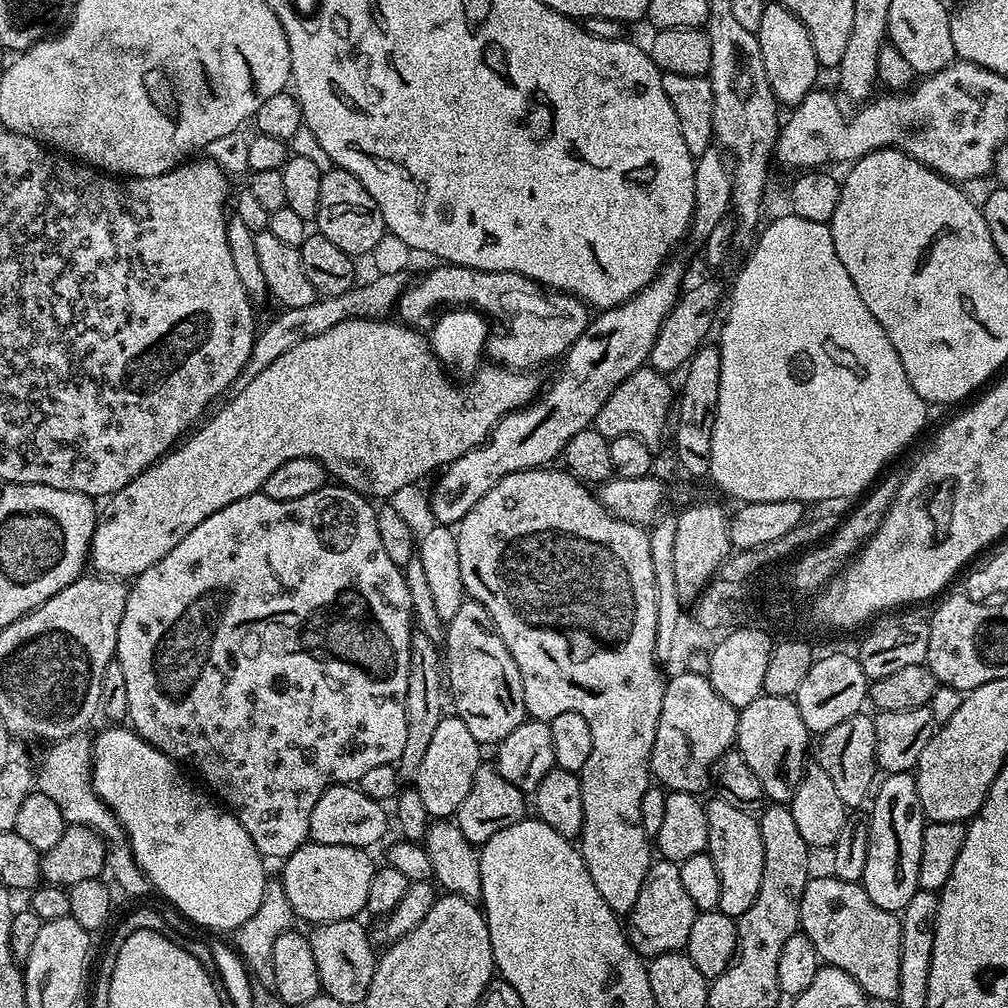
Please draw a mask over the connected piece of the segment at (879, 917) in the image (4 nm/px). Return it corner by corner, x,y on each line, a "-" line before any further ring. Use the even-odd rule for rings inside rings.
831,874
813,875
802,894
799,931
814,942
814,950
827,967
846,970
865,996
873,1001
898,1001
902,958
900,918
897,913
882,910
882,906
874,906
863,883
842,882

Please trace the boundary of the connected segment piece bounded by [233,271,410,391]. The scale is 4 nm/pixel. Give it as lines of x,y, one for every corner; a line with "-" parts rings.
403,271
394,274
379,274
374,279
363,284
353,285
352,289
344,294
317,298
309,306
292,307
283,309
265,329
264,327
257,333
257,338
252,344
251,356
247,360
246,366
235,380
233,389
240,391
253,381
254,377
262,372
275,359
280,358
286,351
292,349
298,342
316,334
324,333
331,326
336,326
338,322
353,319
385,319
388,313
393,313
397,307
401,295
409,287
409,273

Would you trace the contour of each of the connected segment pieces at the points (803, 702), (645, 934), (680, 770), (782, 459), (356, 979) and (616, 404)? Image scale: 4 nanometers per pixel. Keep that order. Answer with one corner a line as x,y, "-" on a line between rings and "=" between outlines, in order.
836,652
833,656
813,659
810,674
798,686
795,702
802,714
802,722
806,722
809,733
823,734
834,730
838,722
846,722
856,712
865,707
868,700
868,675
862,670
859,659
855,655
847,656
844,652
=
657,859
650,870
646,870
642,890
638,890
638,899
634,901
632,911
626,917
628,941
644,958
687,949
690,926
694,926
696,913
694,902
690,902
690,894
686,894
686,889
682,886
679,863
=
689,670
673,675
664,686
662,714
658,714
658,730
654,734
652,747
651,775
655,779
657,776
661,780
657,781
665,789
674,792
703,793
703,788
709,787
712,768
718,762
718,758
735,745
737,726
738,709
730,702
726,702
726,698
722,698
722,694
714,690
707,675
700,675
=
793,214
780,216
773,224
767,224
763,225
762,231
757,235
752,251
747,253
745,260
748,261
741,266
732,288
730,284
726,311
719,325
722,382
718,382
718,410
714,418
714,438
710,442
708,476
726,495
745,504
801,500
805,506
812,506
819,500
848,500
856,495
859,497
873,487
874,481
885,471
883,468
923,430
930,412
929,405
924,403
914,386
910,386
906,370
902,370
902,361
898,359
894,346
890,346
890,338
886,338
886,330
878,326
878,318
870,314
866,302
862,302
862,294
858,294
850,274
846,274
846,266
842,266
834,250
831,227
827,223
810,222
809,219
=
359,919
326,922
315,925
308,936
310,950
314,950
314,963
318,965
321,993
330,998
338,998
338,1002
346,1006
363,1005
370,990
370,982
374,982
378,959
377,949
372,949
373,937
369,929
367,932
360,923
=
651,366
634,370
610,398
606,398
606,406
598,410
596,423
598,431
608,441
619,436
636,436
643,444
656,446
664,436
664,427
669,427
668,407
674,404
674,388
668,385
669,377
663,372
655,372

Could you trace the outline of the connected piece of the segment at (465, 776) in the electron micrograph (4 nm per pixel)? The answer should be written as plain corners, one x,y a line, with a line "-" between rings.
444,714
431,737
430,746
422,757
421,768
417,770
414,787
422,803
426,806
429,817
452,818
462,806
466,794
470,794
470,786
474,782
474,774
482,763
482,745
470,734
466,722
455,714

